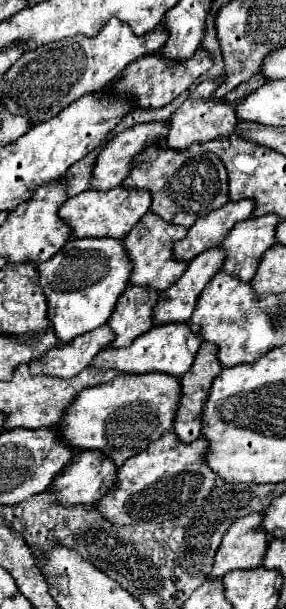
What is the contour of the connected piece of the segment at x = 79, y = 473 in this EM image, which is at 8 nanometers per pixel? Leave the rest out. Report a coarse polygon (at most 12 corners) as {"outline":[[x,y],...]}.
{"outline":[[80,451],[56,475],[60,505],[94,505],[116,483],[116,465]]}

